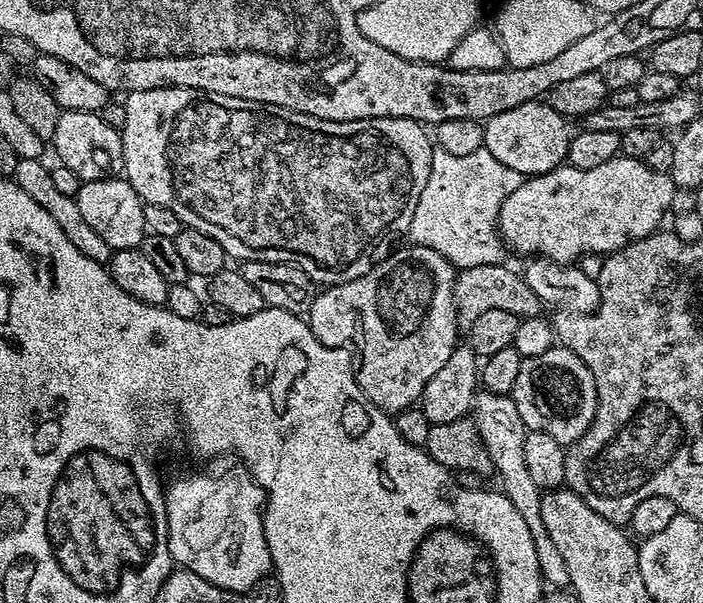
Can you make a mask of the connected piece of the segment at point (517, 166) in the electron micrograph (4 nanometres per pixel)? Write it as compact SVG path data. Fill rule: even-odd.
M543 99L531 100L514 110L502 110L484 124L484 147L510 170L518 170L521 177L541 176L561 167L568 159L569 121Z

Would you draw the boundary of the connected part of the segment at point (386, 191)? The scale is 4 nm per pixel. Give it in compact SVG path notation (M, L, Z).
M161 86L129 92L123 101L126 110L126 126L119 129L122 138L122 154L124 155L123 179L139 194L145 204L166 206L166 210L174 210L178 214L181 225L193 228L209 235L222 246L222 250L236 262L245 260L261 260L262 262L278 262L279 264L296 264L309 276L317 286L331 286L350 282L354 278L362 278L375 264L380 264L388 253L397 247L399 236L403 237L410 226L410 218L414 218L414 206L418 206L418 198L422 198L422 190L426 186L426 178L430 178L430 162L434 151L434 140L429 129L419 120L406 118L374 118L373 120L323 120L314 118L305 112L295 112L282 106L270 106L250 102L242 98L230 98L226 94L203 92L201 88L178 88Z

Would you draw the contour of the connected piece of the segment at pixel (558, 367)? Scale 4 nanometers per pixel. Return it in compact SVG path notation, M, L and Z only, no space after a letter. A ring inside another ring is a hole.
M554 346L546 354L524 357L510 397L521 414L527 431L541 431L567 446L586 434L596 413L596 387L586 362L568 348Z

